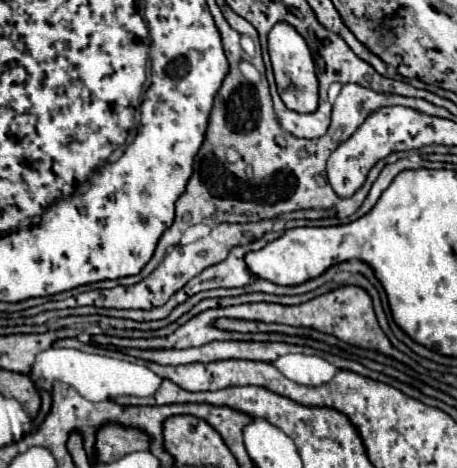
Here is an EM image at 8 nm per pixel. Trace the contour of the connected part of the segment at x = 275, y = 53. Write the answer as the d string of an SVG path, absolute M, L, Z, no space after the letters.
M279 22L269 32L269 56L275 72L275 82L281 100L289 110L315 112L319 102L319 80L315 74L315 62L305 38L287 22Z

